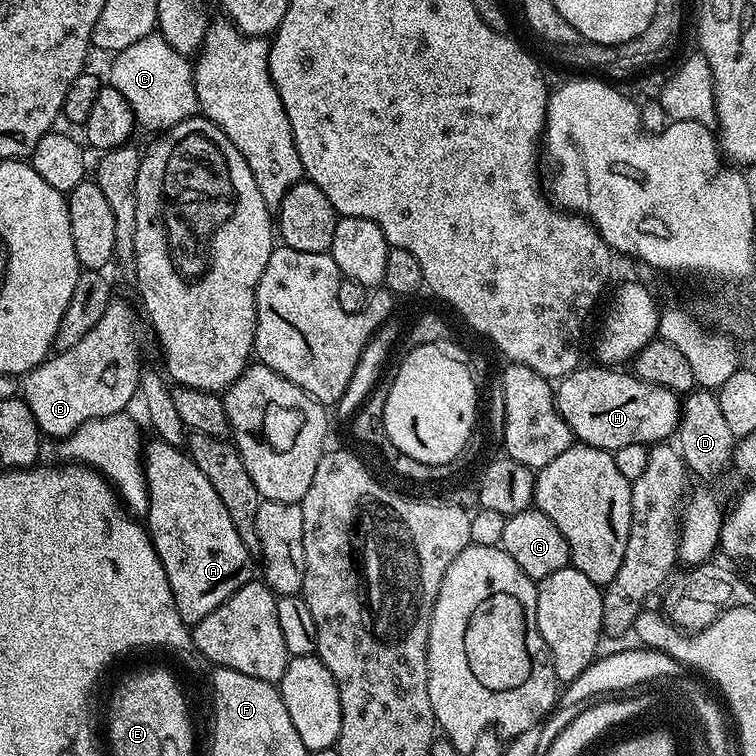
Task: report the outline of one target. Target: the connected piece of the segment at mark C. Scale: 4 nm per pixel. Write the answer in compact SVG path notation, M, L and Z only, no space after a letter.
M151 34L134 42L128 49L115 53L113 60L116 61L112 64L111 87L116 88L118 94L122 94L122 98L126 98L126 102L130 102L132 112L136 115L137 125L141 129L156 132L152 134L163 134L169 128L178 126L183 120L193 119L200 112L198 94L194 90L194 78L192 77L193 65L190 63L189 57L170 46L161 35Z

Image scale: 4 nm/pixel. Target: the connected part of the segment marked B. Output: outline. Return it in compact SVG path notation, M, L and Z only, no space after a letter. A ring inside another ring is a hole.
M116 298L110 306L106 306L106 314L102 314L98 326L94 326L94 330L90 330L90 334L86 334L78 346L49 355L36 368L24 373L22 398L26 406L30 406L30 414L34 414L34 422L45 437L63 438L74 434L82 422L125 411L129 407L127 404L137 399L141 371L140 344L136 341L136 312L126 301Z

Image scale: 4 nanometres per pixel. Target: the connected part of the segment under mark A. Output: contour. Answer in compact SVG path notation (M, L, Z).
M152 438L152 441L147 441L142 455L144 477L148 483L148 537L166 570L178 614L185 624L195 626L202 618L206 618L206 614L218 610L218 606L222 606L222 602L226 602L230 594L234 594L242 585L253 579L253 553L242 542L242 538L238 538L238 530L234 530L234 522L230 522L230 514L226 514L222 498L218 498L214 486L210 486L210 478L206 478L202 470L198 470L198 466L183 447Z

